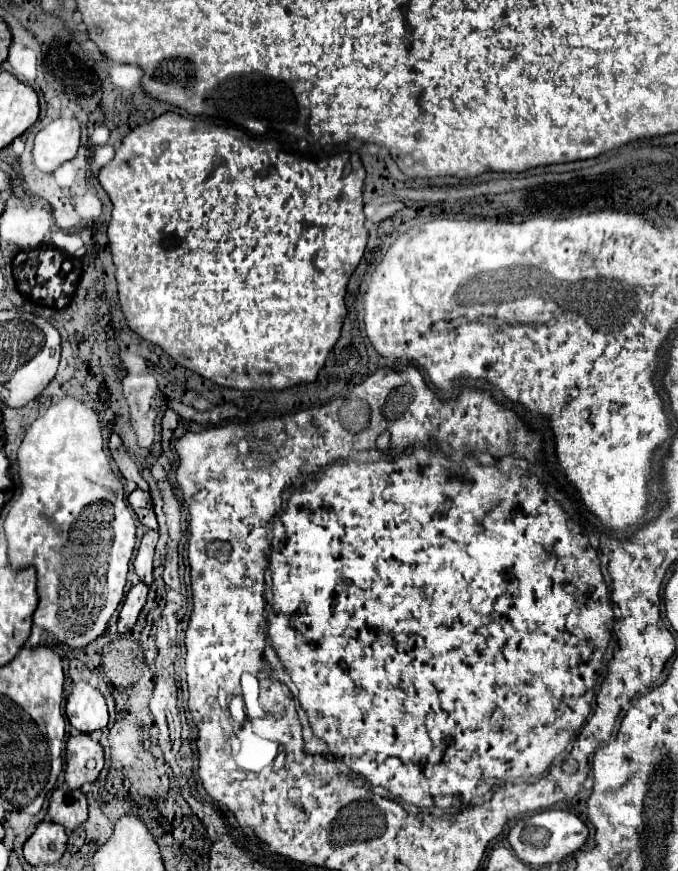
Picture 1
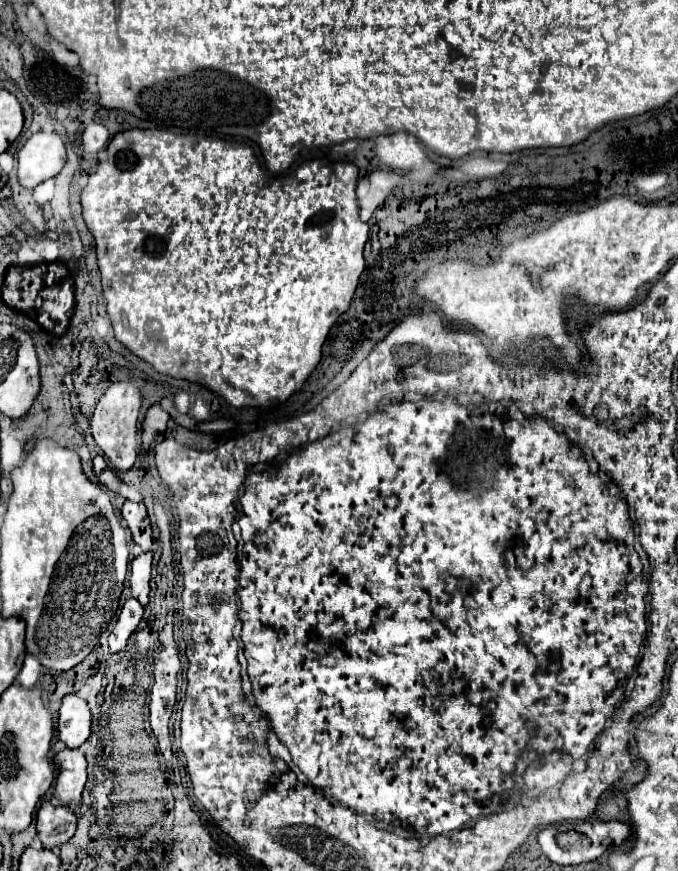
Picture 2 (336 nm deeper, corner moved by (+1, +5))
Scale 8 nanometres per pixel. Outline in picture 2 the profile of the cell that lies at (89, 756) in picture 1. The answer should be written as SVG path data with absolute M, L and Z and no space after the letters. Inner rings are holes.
M63 748L55 754L57 780L55 780L55 798L59 804L69 806L71 802L81 802L81 792L87 782L87 760L85 754L77 748Z

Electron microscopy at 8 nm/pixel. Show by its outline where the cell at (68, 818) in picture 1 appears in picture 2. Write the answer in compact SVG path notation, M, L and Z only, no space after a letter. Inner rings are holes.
M43 802L37 812L37 836L43 842L43 848L57 850L65 844L77 828L77 816L67 806L53 806Z

